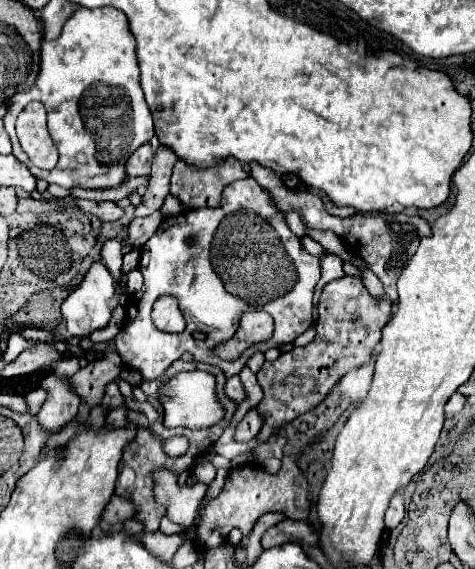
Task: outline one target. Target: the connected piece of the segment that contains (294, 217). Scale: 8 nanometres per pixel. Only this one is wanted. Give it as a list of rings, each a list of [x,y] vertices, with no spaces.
[[[285,212],[284,215],[286,222],[293,233],[295,233],[299,238],[307,235],[306,226],[301,221],[297,212]]]

